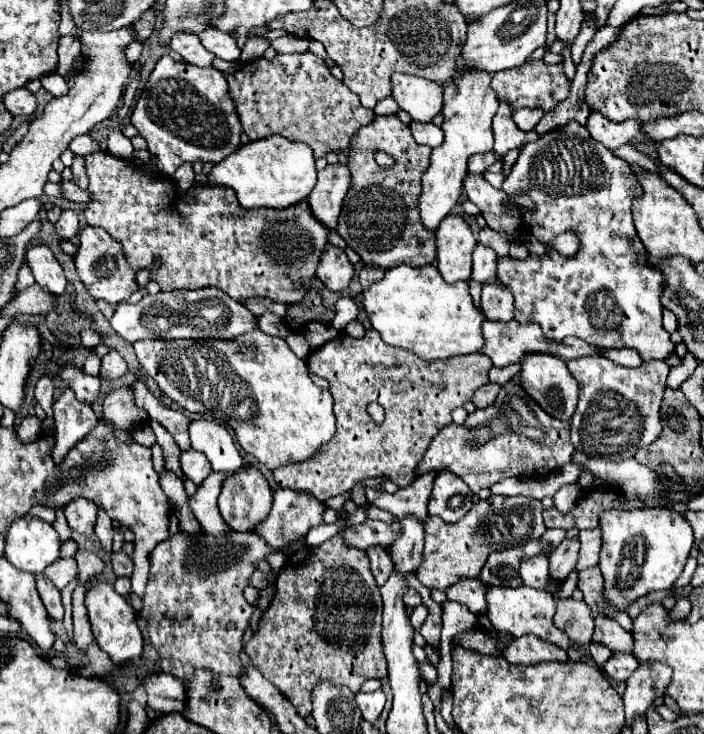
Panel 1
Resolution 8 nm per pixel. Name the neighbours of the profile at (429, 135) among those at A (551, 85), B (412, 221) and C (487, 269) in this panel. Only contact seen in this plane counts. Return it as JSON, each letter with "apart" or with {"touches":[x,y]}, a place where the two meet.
{"A":"apart","B":{"touches":[416,141]},"C":"apart"}

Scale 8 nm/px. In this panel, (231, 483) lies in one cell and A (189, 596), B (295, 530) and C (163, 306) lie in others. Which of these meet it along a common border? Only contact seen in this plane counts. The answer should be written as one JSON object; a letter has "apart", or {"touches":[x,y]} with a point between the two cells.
{"A":{"touches":[240,531]},"B":{"touches":[267,514]},"C":"apart"}

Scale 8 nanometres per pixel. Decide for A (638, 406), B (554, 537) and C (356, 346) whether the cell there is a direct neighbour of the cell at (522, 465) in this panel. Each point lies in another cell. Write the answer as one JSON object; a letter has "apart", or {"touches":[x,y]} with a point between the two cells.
{"A":{"touches":[570,435]},"B":"apart","C":{"touches":[427,448]}}

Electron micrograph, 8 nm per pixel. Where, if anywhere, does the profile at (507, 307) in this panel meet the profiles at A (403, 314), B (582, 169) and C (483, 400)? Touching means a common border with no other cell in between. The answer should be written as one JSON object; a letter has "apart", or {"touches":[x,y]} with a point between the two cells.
{"A":{"touches":[483,313]},"B":{"touches":[512,294]},"C":"apart"}

